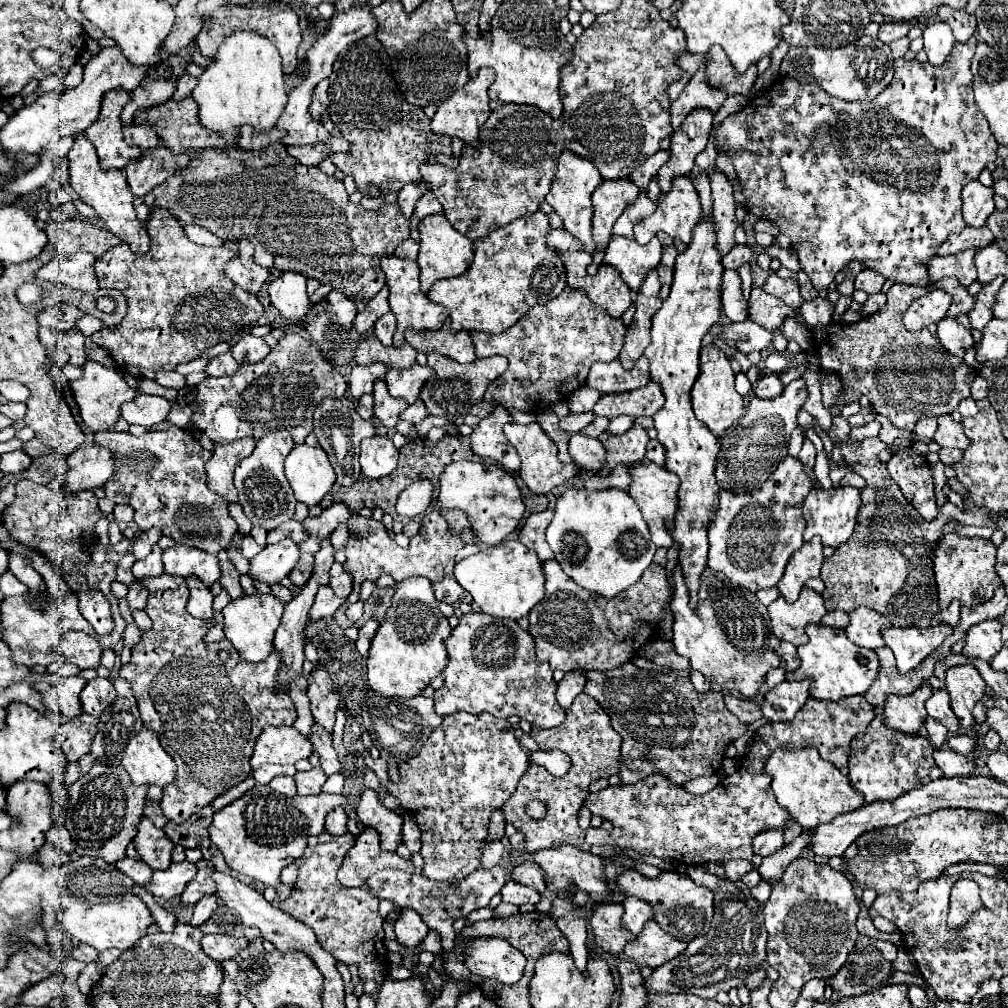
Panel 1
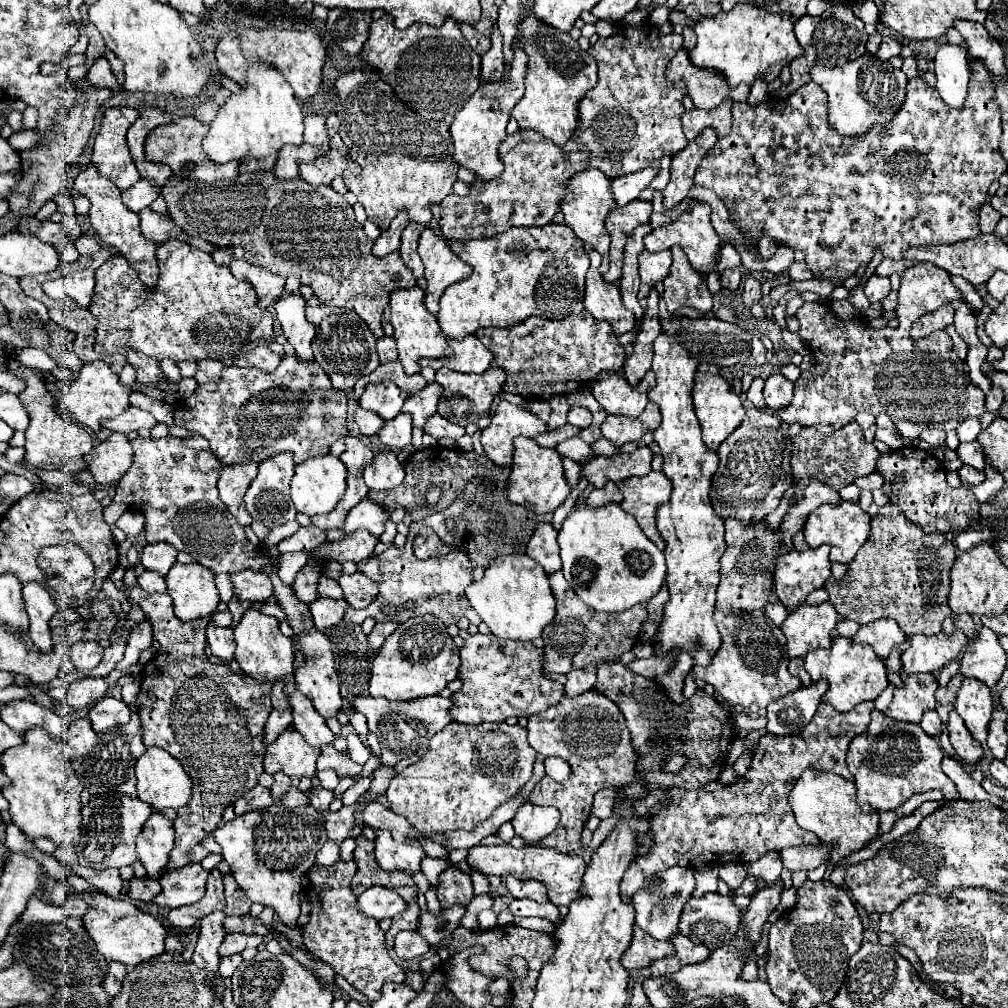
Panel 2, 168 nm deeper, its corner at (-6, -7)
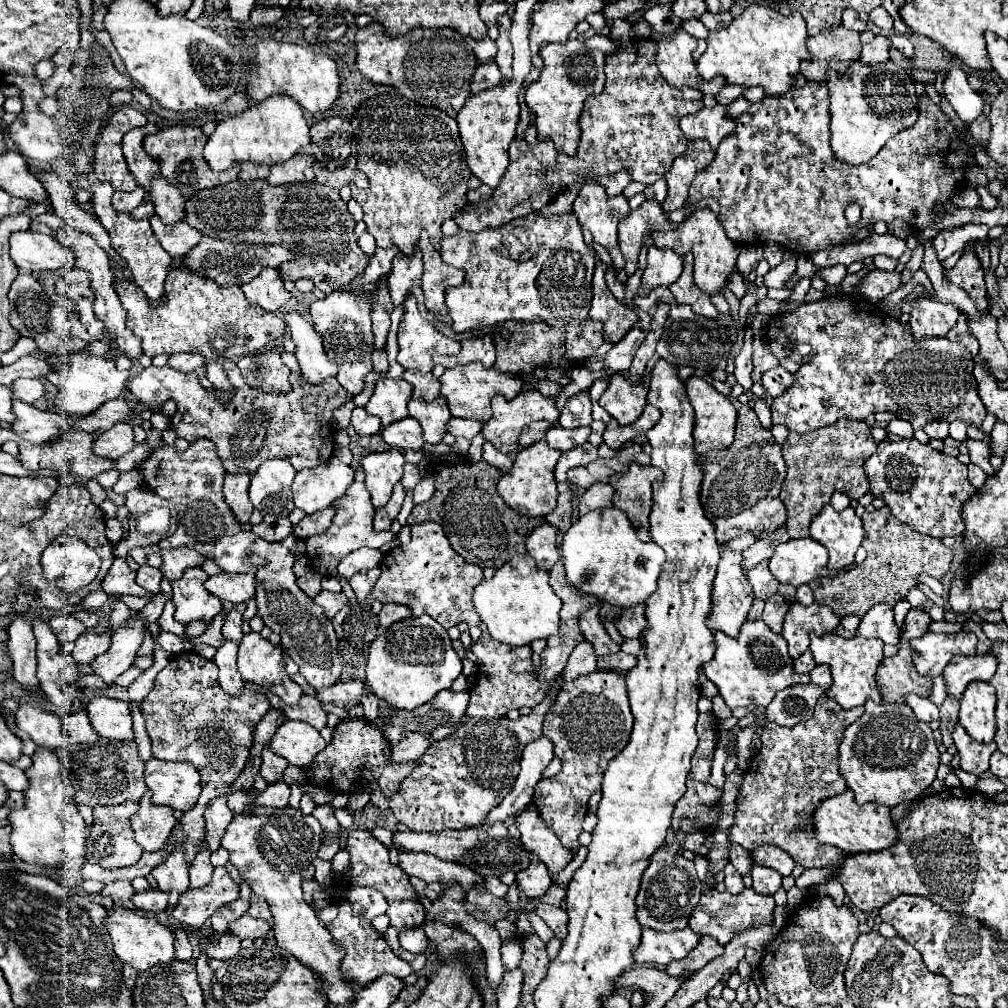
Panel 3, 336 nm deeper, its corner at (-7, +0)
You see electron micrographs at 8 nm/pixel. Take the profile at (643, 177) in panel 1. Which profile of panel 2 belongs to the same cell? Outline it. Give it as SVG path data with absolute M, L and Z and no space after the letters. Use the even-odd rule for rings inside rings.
M644 168L644 170L638 170L634 174L614 178L612 184L610 184L610 190L612 190L612 196L614 196L616 204L626 206L628 202L636 200L638 194L654 180L654 176L658 172L660 172L660 168Z

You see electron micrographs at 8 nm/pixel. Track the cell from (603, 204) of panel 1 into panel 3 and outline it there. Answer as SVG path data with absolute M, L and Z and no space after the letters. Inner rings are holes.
M645 201L639 209L633 209L621 223L619 223L619 247L625 257L625 273L633 275L637 269L637 255L641 249L641 237L647 229L653 231L667 231L675 229L669 223L667 213L663 213L657 201Z

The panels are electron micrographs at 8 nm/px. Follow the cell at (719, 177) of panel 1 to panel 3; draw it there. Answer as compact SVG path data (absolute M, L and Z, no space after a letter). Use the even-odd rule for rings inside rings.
M735 271L729 279L727 279L727 289L731 289L739 299L747 293L747 287L745 287L745 279L739 271Z

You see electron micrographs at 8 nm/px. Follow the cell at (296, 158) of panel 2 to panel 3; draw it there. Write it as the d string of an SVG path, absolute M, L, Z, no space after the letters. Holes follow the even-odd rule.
M297 153L289 161L271 167L267 181L271 185L285 185L285 183L299 183L299 181L313 181L313 157Z

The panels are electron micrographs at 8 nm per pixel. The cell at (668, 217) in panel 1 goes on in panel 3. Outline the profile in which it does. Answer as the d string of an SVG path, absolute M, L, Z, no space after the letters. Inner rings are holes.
M703 207L691 213L681 225L677 225L671 231L653 233L651 239L657 247L669 247L679 255L693 253L695 255L695 283L699 289L703 289L709 295L717 293L725 285L727 277L737 269L735 259L739 255L739 245L735 245L735 241L731 241L725 235L725 229L721 227L721 223L717 221L717 217L713 215L709 207Z

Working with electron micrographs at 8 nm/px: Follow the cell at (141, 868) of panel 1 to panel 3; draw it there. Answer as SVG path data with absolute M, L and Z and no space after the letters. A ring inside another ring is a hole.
M151 887L151 889L145 889L145 891L137 891L137 893L131 897L131 901L133 901L133 905L135 905L137 909L161 913L161 911L167 907L167 893L163 893L163 891L157 889L157 887Z

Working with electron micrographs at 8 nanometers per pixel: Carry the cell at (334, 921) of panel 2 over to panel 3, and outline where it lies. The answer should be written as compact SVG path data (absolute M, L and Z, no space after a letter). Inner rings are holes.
M345 869L345 871L341 873L341 879L335 879L333 885L331 885L331 893L333 893L331 903L337 905L339 913L337 913L337 917L327 925L327 927L331 929L333 941L345 951L345 957L343 957L343 961L341 961L341 973L343 973L343 977L347 977L347 981L351 981L353 987L361 989L361 987L367 987L371 981L375 981L377 977L381 977L381 975L385 975L385 973L391 973L391 975L401 977L401 979L407 977L407 975L411 975L411 973L413 973L411 965L409 965L407 961L403 961L401 957L397 957L397 955L391 951L391 947L387 945L387 941L383 939L383 935L381 935L377 929L373 929L371 921L353 915L351 903L349 903L349 901L345 899L345 895L343 895L343 891L349 889L349 873L347 873L347 871L349 871L349 869Z

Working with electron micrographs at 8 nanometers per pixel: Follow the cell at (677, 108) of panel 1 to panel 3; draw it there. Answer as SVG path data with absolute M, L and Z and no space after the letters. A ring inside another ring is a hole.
M719 103L711 109L703 107L699 113L685 115L679 125L687 139L709 139L711 149L717 149L721 139L735 131L735 119L729 117L727 107Z

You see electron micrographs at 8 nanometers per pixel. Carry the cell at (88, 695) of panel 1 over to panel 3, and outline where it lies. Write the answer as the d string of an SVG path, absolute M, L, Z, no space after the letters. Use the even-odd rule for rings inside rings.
M93 697L87 703L87 713L93 729L101 737L131 741L133 727L131 727L131 711L129 703L113 697Z

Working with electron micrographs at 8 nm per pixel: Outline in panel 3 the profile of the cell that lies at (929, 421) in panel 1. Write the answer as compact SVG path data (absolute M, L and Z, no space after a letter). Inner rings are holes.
M931 421L923 427L923 431L931 437L931 439L945 439L949 435L949 423L947 421Z

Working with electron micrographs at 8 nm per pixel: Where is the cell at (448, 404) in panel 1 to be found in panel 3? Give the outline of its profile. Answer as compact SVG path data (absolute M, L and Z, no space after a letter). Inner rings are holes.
M469 363L465 367L445 369L439 381L441 381L441 395L447 399L451 415L461 419L475 419L481 423L485 423L491 417L491 399L495 395L501 393L507 399L513 399L523 389L523 381L519 377L509 373L499 373L495 369L485 369L481 363Z

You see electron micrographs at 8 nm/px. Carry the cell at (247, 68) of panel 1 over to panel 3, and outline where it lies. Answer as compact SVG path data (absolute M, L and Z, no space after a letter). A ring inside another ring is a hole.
M279 93L271 95L261 103L251 103L245 111L223 119L209 137L203 157L213 171L225 171L241 161L275 165L279 161L287 161L309 143L311 143L309 123L303 115L301 105L295 99L287 97L285 93Z

